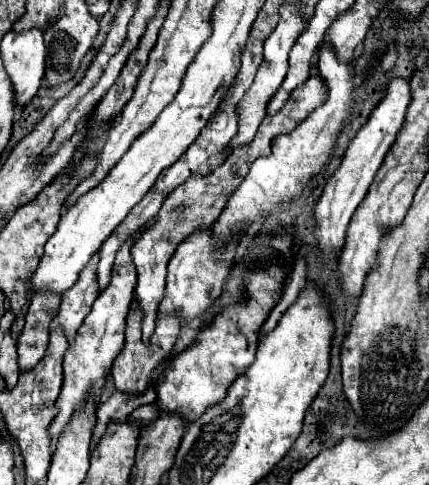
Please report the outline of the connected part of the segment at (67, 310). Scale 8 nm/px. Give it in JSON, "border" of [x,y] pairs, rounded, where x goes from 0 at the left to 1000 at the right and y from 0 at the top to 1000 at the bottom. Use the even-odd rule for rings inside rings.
{"border":[[[221,522],[198,546],[198,555],[184,563],[179,584],[147,604],[147,621],[138,633],[138,645],[124,654],[124,674],[147,674],[152,695],[161,707],[170,707],[170,695],[179,678],[189,674],[193,658],[212,641],[217,621],[231,608],[231,588],[226,588],[226,538],[231,522]]]}

